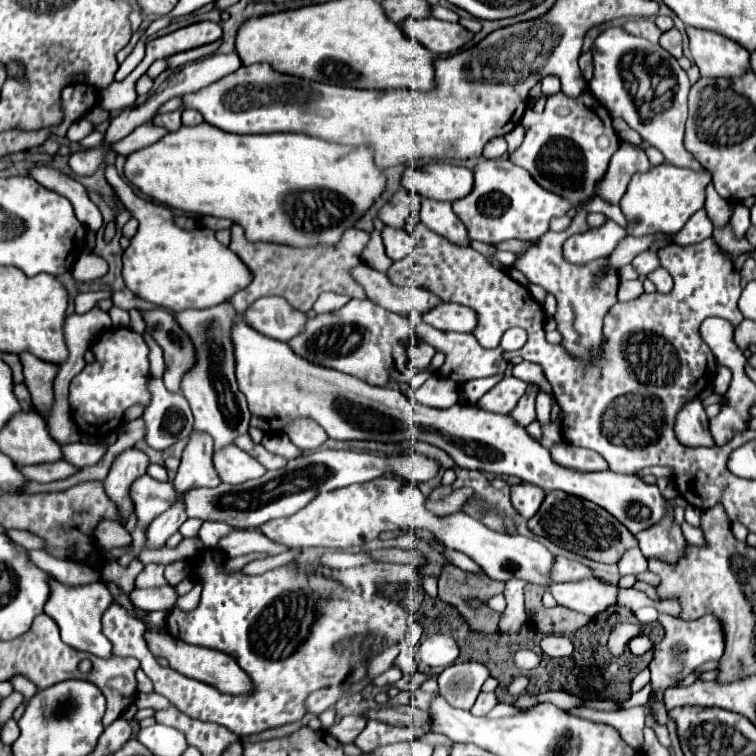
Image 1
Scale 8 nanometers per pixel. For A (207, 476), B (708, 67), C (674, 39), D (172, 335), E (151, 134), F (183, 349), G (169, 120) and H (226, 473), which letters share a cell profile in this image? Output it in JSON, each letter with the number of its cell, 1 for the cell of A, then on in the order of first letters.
{"A":1,"B":2,"C":3,"D":4,"E":5,"F":4,"G":6,"H":7}

